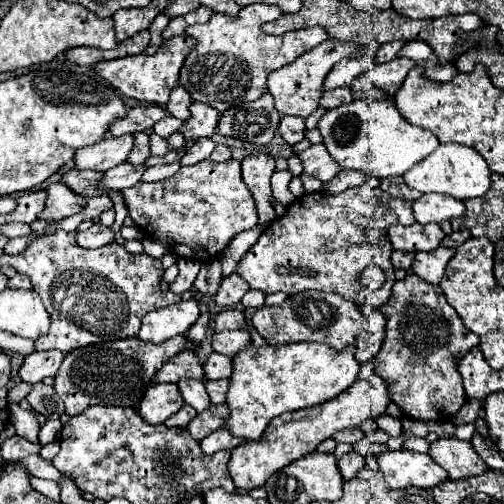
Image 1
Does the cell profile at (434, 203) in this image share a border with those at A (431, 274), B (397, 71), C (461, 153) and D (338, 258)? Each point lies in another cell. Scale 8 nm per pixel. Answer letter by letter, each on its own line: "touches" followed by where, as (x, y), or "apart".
A: apart
B: apart
C: touches (443, 194)
D: touches (412, 212)

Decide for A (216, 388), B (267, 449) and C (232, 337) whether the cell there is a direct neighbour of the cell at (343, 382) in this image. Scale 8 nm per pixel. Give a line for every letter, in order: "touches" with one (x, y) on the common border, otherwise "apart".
A: touches (227, 391)
B: touches (298, 409)
C: touches (240, 349)

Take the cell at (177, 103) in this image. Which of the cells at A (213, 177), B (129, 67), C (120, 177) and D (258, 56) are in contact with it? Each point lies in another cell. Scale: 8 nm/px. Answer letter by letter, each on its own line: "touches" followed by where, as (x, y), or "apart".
A: apart
B: touches (170, 94)
C: apart
D: touches (186, 91)

